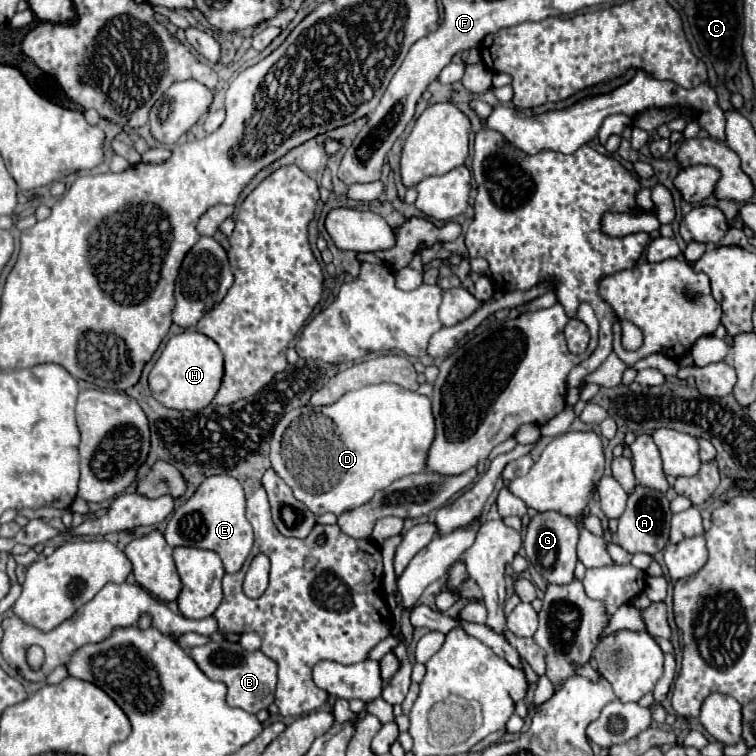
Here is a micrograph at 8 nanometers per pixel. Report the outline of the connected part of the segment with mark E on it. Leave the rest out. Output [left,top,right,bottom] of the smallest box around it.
[164,476,254,574]

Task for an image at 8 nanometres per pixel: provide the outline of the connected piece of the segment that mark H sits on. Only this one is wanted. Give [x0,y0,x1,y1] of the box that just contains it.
[148,328,224,412]

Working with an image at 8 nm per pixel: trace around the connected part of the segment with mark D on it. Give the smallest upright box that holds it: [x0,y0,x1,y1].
[269,382,436,516]

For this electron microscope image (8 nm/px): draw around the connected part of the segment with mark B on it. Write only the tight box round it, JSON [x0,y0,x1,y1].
[190,642,278,714]

